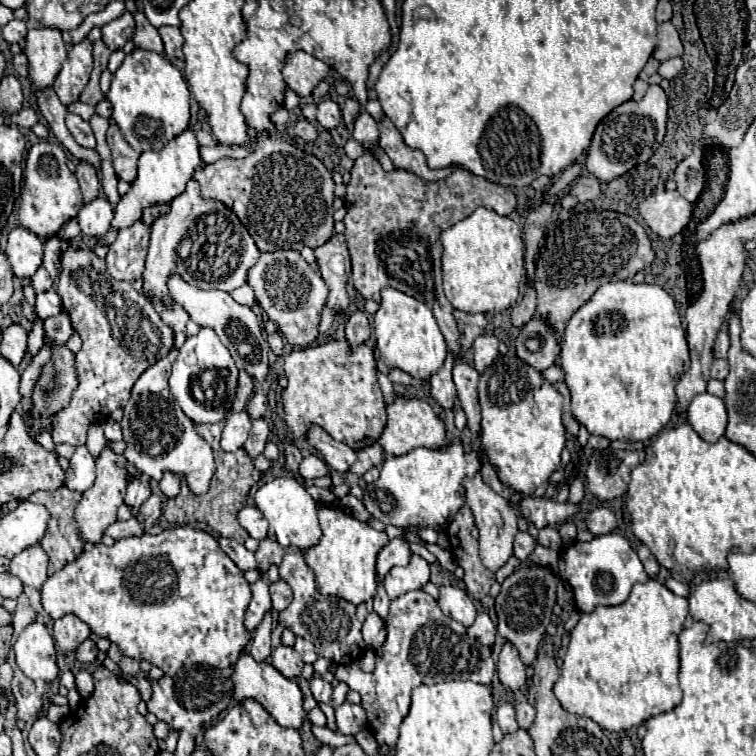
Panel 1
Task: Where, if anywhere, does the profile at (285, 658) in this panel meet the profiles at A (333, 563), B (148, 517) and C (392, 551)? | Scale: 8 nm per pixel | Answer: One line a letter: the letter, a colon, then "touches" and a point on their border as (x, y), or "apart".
A: apart
B: apart
C: apart

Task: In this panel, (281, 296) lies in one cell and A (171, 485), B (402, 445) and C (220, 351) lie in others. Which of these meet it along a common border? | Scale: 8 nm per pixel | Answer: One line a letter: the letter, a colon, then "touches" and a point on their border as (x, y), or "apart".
A: apart
B: apart
C: apart

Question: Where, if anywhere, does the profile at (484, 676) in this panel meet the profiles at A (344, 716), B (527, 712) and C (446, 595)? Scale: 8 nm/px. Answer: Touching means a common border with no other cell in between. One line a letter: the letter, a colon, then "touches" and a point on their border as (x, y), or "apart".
A: touches (365, 714)
B: apart
C: touches (449, 616)

